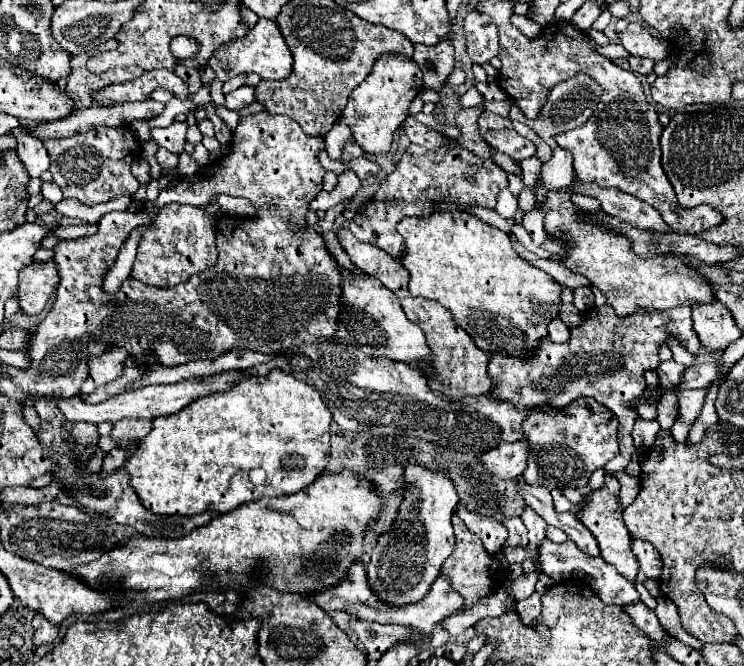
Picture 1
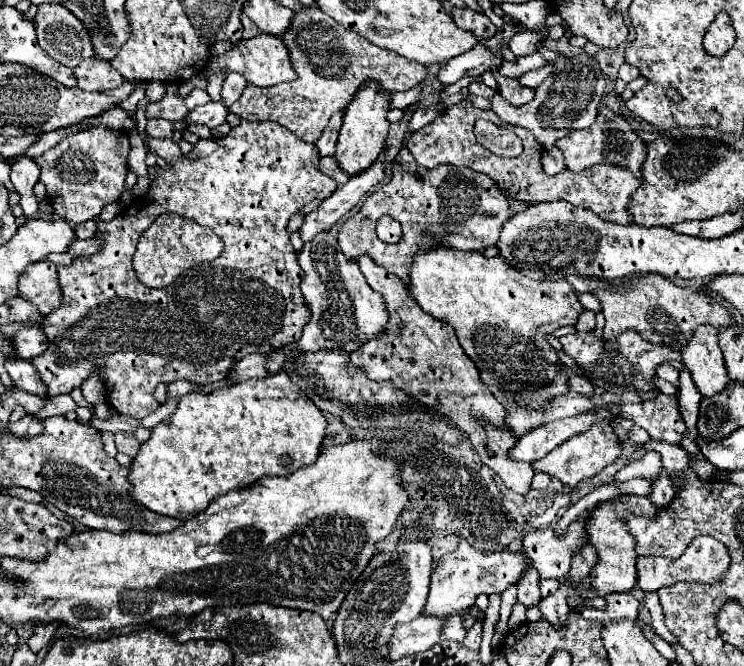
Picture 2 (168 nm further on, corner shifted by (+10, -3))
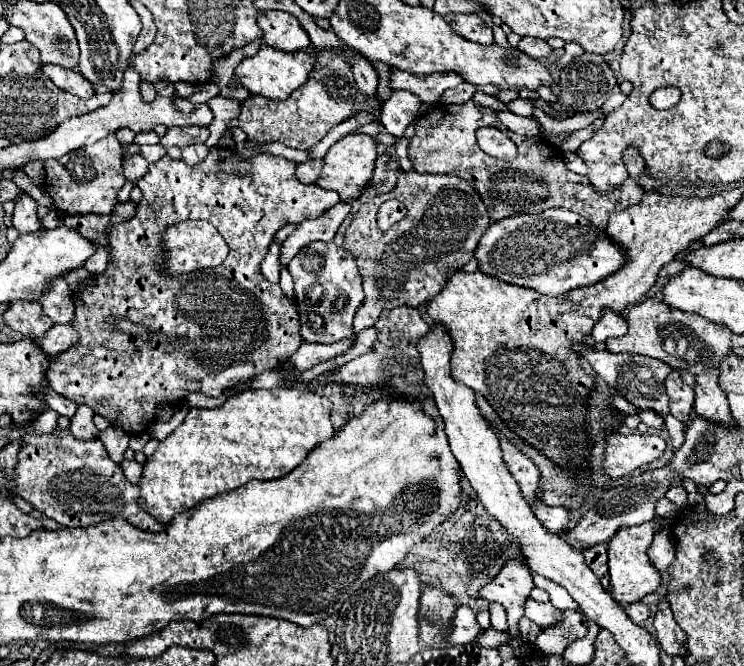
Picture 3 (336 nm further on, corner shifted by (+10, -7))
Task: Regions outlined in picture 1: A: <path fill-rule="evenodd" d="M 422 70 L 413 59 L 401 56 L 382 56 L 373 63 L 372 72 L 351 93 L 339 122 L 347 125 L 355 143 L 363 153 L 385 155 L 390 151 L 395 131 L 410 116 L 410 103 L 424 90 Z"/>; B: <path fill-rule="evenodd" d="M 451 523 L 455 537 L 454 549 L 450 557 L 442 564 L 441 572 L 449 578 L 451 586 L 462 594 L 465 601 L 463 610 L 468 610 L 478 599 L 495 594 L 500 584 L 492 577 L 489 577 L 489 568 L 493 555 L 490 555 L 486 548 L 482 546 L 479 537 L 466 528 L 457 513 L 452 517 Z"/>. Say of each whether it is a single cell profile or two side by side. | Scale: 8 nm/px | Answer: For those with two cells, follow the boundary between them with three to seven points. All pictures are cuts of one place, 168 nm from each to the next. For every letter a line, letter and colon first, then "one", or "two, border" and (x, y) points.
A: one
B: one

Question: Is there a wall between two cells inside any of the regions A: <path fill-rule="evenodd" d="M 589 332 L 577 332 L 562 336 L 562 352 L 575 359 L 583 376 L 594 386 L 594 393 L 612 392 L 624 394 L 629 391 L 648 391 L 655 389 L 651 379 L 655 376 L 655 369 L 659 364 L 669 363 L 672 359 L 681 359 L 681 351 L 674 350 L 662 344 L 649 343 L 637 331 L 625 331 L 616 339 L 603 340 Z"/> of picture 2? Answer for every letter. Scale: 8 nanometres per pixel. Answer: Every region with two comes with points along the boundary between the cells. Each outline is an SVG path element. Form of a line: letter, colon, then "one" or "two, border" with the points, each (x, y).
A: one

